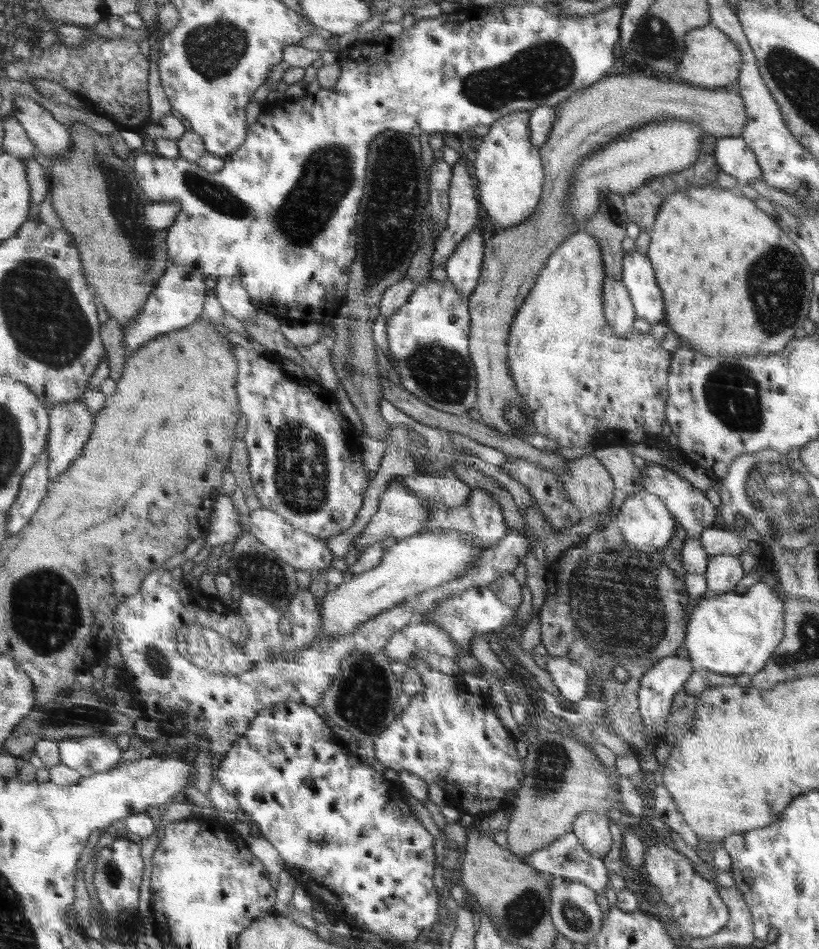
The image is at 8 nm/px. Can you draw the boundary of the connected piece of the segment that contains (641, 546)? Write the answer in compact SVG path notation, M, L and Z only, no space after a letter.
M642 490L630 495L621 505L617 525L626 544L642 553L660 552L670 542L676 528L676 518L669 512L665 501L653 492Z

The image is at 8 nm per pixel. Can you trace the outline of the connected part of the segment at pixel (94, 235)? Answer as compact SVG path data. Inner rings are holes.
M76 121L70 125L74 137L73 149L52 165L53 204L68 232L76 236L83 256L86 278L97 300L102 302L110 318L119 320L125 328L146 310L150 296L173 265L169 258L169 231L176 224L183 207L176 202L155 203L145 193L133 168L119 158L108 134Z

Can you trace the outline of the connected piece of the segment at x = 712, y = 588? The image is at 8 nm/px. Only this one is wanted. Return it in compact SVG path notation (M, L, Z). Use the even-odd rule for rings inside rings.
M716 555L709 560L709 571L705 572L708 591L712 594L726 593L742 580L740 559L732 555Z

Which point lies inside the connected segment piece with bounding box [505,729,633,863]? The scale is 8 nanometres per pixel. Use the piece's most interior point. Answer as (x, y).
(562, 779)

